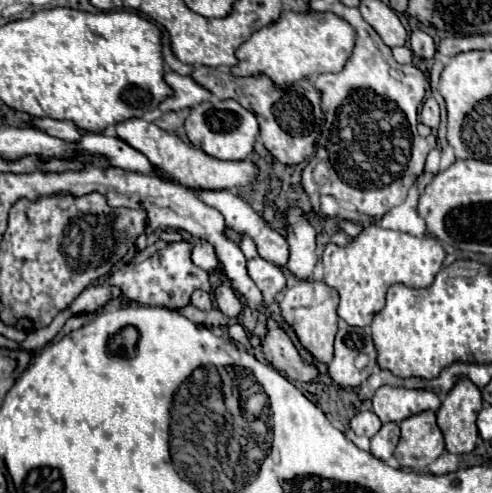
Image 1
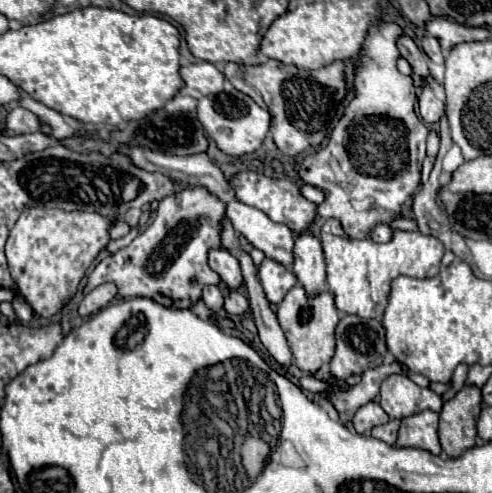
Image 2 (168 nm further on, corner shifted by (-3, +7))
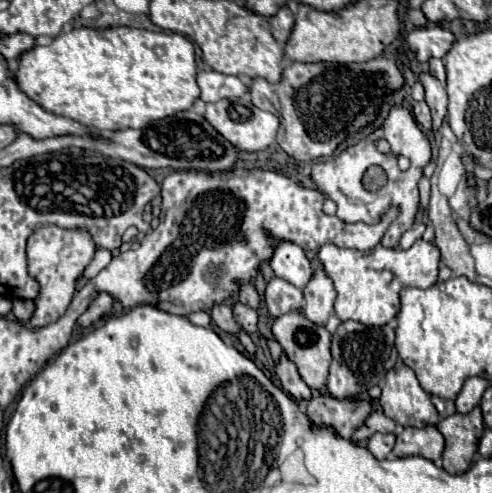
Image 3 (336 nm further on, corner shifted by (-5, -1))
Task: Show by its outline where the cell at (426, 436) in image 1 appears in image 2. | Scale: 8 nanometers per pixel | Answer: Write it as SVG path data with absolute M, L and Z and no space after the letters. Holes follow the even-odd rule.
M431 410L403 418L401 428L399 428L397 446L421 448L431 454L439 454L441 446L437 438L437 422L439 422L439 414Z

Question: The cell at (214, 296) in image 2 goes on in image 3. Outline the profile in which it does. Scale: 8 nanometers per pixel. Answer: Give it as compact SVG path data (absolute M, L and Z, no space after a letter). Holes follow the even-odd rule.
M215 304L211 308L211 318L225 332L231 332L231 334L237 334L239 332L237 322L233 320L233 312L231 312L231 308L227 304Z

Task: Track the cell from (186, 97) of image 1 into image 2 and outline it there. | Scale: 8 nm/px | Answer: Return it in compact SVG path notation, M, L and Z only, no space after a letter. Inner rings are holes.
M197 62L181 68L181 76L185 80L185 88L181 94L203 98L207 94L219 94L223 90L225 76L223 72L211 62Z

